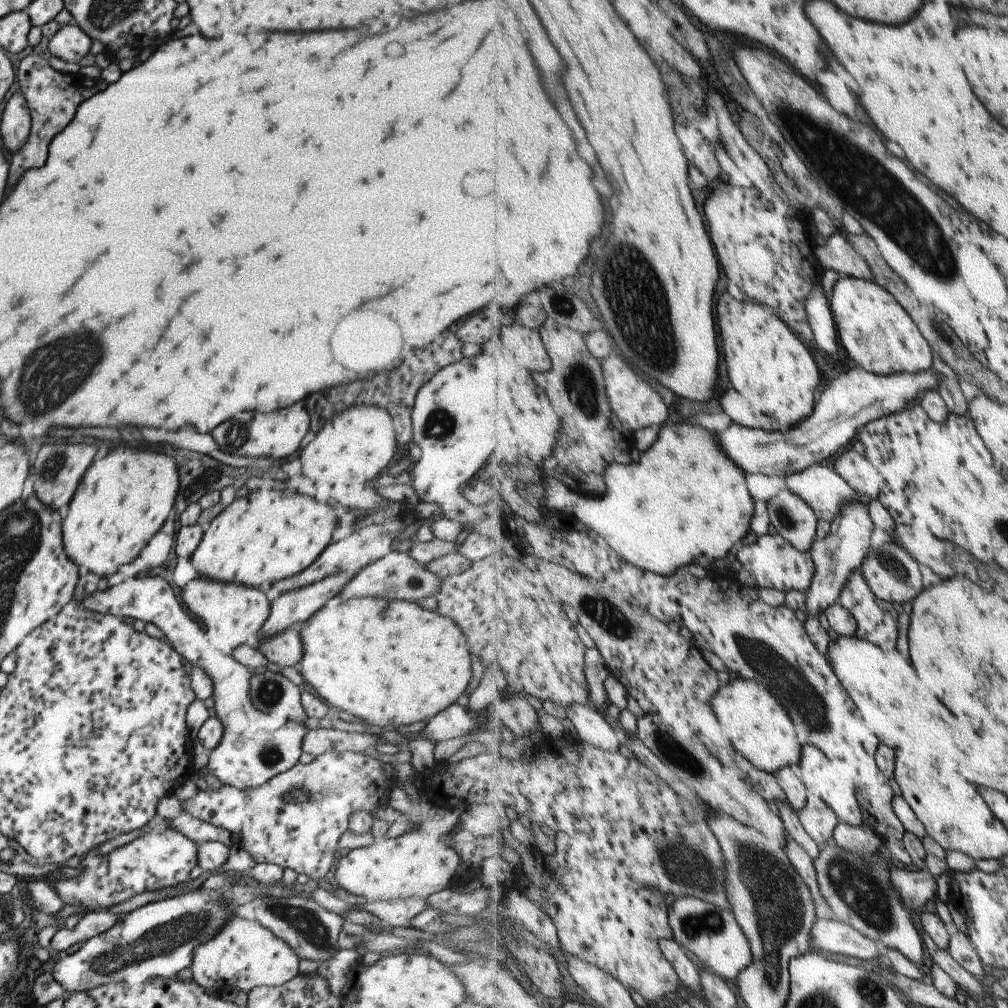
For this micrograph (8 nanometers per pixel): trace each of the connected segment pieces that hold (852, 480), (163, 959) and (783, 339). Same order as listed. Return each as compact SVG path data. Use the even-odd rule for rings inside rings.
M849 449L835 458L833 470L843 476L847 483L861 495L871 496L878 499L885 487L884 478L871 465L871 462L857 450Z
M199 887L123 914L115 926L80 944L77 952L59 956L53 964L53 981L68 994L117 982L139 984L145 978L155 976L173 978L180 970L191 968L195 946L211 940L231 916L239 916L235 913L236 908L224 902L222 896L221 892Z
M729 292L721 296L717 314L733 386L759 406L759 411L775 418L781 424L780 431L787 432L793 424L810 419L815 410L815 392L821 386L821 370L811 350L790 326L771 308L748 299L741 302Z

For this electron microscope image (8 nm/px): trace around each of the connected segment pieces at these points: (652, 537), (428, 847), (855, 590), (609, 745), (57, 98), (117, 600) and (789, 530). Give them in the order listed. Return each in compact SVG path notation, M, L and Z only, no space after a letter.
M687 422L667 424L663 432L659 432L653 446L636 454L631 464L607 464L603 478L607 490L601 496L580 496L569 488L551 488L547 490L547 506L551 510L577 516L591 530L607 538L607 542L621 552L629 564L647 572L671 576L679 568L693 563L707 572L716 570L713 561L731 558L733 550L750 533L755 500L751 498L751 490L745 482L745 470L729 458L729 454L715 440L715 434L703 426Z
M395 783L389 786L388 805L403 812L411 828L397 838L377 839L369 846L348 850L345 856L338 857L335 881L339 887L367 901L424 898L446 890L459 868L459 856L447 844L458 832L461 811L431 804L422 796L411 798Z
M863 564L859 570L853 572L853 576L849 578L845 590L841 592L839 602L853 614L859 628L857 628L856 637L861 640L867 640L873 642L873 644L879 645L883 650L890 650L897 646L897 640L899 640L899 614L895 611L895 604L891 604L890 601L882 600L878 598L873 590L869 588L867 580L865 580L865 572L863 572Z
M573 704L566 708L566 715L575 727L574 734L582 741L610 752L618 752L621 748L621 736L607 722L603 710L591 704Z
M32 53L17 64L17 86L19 86L18 92L23 94L23 100L25 100L29 110L30 128L25 144L19 148L21 152L17 152L13 158L9 158L9 174L7 174L3 198L9 194L9 190L21 178L21 174L25 170L43 166L45 148L47 148L49 140L59 130L63 130L63 126L67 126L67 122L73 118L77 106L84 99L89 98L91 94L95 94L99 90L103 90L107 84L101 79L86 78L82 71L76 74L57 72L49 66L47 61Z
M161 576L128 579L117 586L104 586L86 596L78 608L115 616L138 619L155 625L167 638L169 647L193 668L201 668L211 678L213 688L212 714L223 724L219 744L209 751L207 772L221 785L237 790L251 790L267 784L271 778L289 770L301 754L301 740L308 732L302 722L285 722L259 712L249 700L251 670L219 651L198 626L179 606L167 580Z
M784 488L767 500L767 512L771 531L783 536L801 552L811 552L818 540L815 536L819 522L807 500Z

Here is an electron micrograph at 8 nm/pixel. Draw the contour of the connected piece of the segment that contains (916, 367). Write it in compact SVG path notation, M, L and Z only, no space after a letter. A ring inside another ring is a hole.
M853 276L837 278L831 292L834 324L847 355L865 371L890 376L933 370L933 351L907 310L875 280Z

